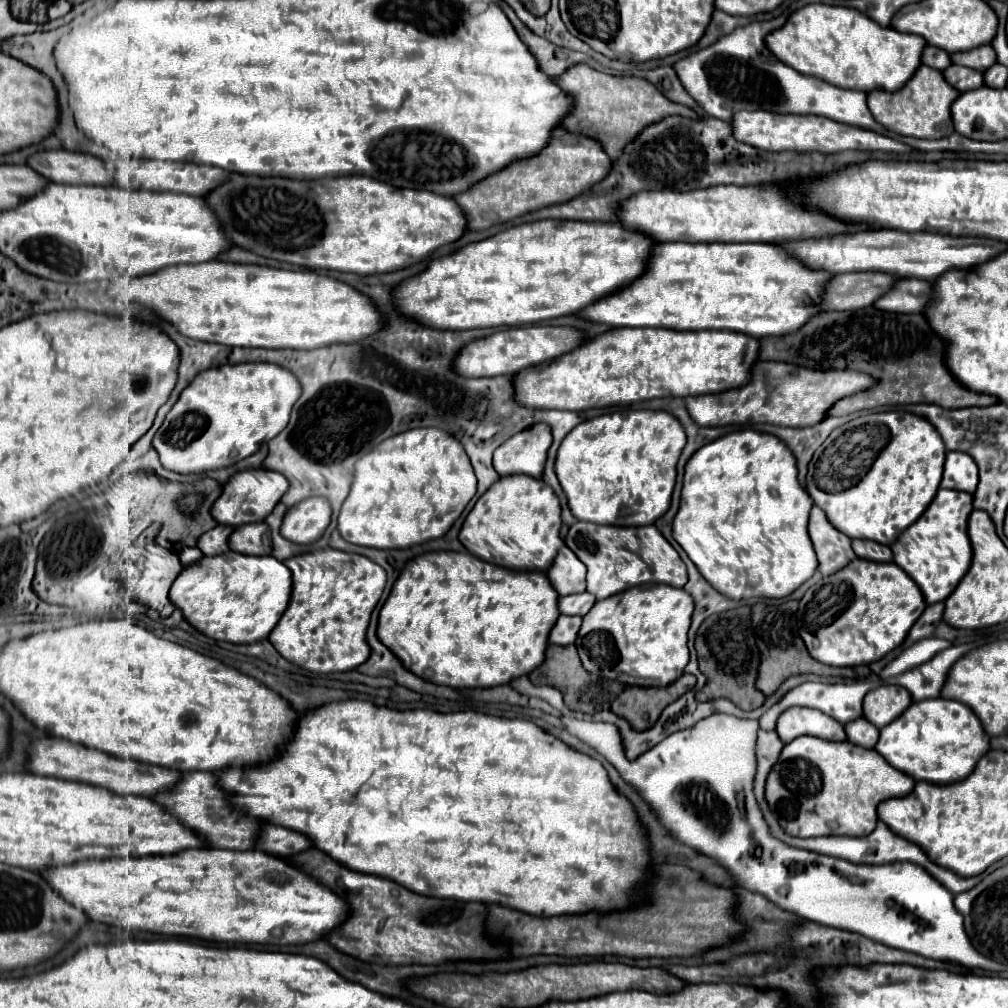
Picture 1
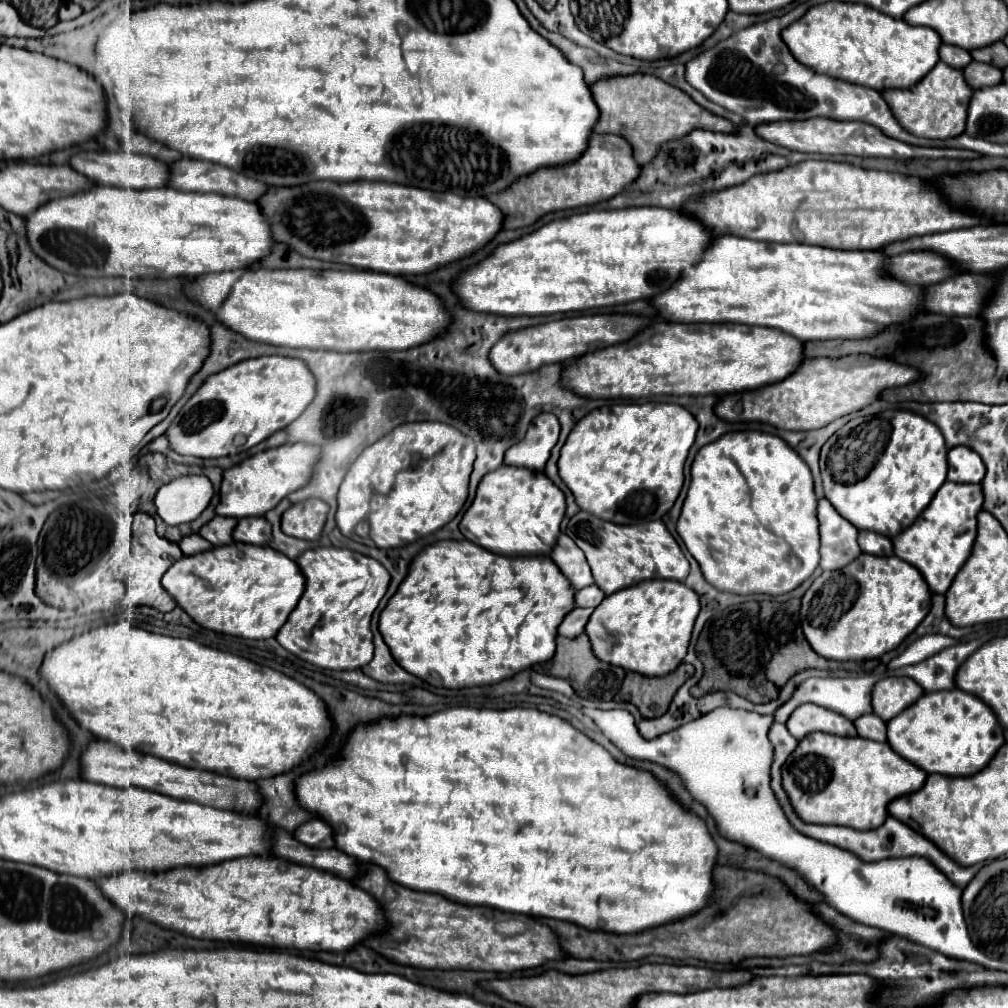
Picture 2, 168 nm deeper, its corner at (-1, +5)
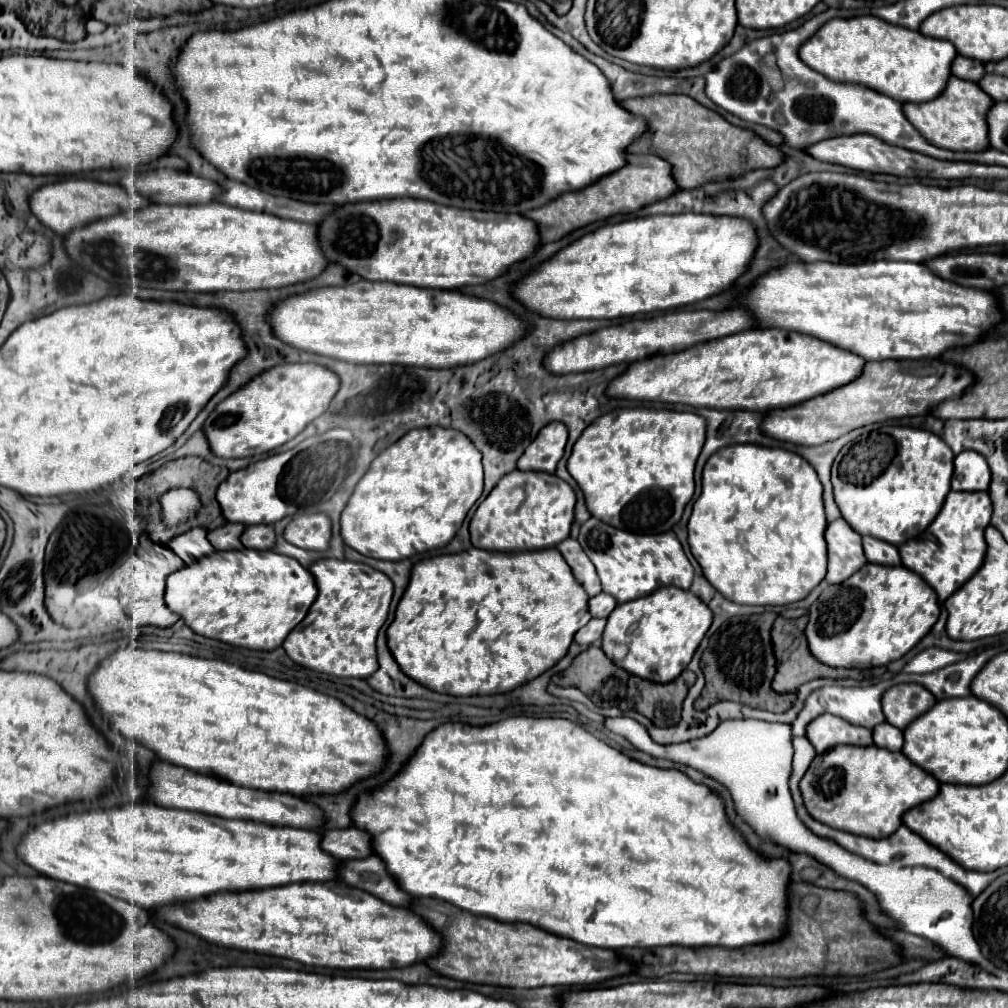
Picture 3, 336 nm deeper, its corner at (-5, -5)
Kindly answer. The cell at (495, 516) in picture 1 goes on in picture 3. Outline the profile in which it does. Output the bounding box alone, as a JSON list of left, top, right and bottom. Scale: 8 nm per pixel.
[469,470,575,552]

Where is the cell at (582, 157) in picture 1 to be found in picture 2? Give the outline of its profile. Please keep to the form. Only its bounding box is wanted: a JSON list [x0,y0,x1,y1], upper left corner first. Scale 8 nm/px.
[487,132,639,228]

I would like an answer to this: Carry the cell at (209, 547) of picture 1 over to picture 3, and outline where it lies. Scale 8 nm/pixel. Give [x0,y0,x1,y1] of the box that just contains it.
[207,522,245,550]

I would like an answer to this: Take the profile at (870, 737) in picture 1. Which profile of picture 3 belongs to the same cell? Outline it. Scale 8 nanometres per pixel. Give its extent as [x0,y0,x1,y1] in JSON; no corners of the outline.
[873,722,903,750]

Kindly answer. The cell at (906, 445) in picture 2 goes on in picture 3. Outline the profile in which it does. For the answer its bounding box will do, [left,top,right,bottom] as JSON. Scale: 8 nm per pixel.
[831,426,955,546]

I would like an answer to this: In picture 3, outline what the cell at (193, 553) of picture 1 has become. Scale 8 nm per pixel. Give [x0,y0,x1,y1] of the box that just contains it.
[167,532,215,564]

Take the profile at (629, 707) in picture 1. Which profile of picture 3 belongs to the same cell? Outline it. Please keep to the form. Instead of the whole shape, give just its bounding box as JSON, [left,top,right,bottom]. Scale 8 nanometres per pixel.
[635,670,695,726]

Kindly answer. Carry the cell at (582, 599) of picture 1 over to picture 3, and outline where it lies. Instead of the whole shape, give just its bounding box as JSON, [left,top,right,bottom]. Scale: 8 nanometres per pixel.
[589,592,617,618]

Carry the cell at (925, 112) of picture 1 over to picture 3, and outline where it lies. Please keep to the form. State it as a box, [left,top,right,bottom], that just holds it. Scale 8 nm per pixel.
[903,76,995,152]

